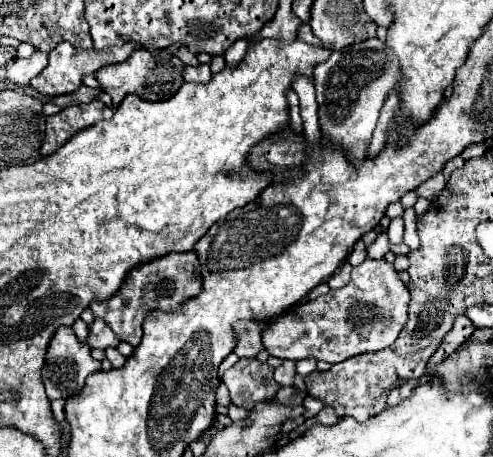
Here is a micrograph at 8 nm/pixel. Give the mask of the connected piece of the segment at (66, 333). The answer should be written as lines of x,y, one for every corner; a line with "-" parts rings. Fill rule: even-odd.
58,328
58,334
54,334
54,340
48,346
48,354
46,354
46,364
42,368
42,380
46,386
46,396
50,400
56,398
70,398
76,396
82,388
84,388
84,380
100,370
100,362
94,360
90,356
90,348
88,344
78,342
78,338
74,336
72,328

